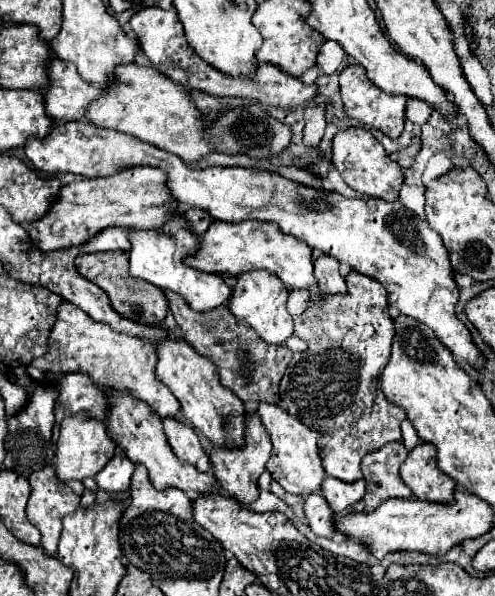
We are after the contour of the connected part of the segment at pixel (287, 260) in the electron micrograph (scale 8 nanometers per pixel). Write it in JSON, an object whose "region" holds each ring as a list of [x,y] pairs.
{"region":[[[216,220],[202,236],[200,236],[200,250],[184,260],[188,266],[198,268],[202,272],[228,272],[230,276],[238,276],[250,270],[268,270],[276,274],[282,284],[288,288],[310,290],[316,286],[314,280],[314,264],[312,264],[312,248],[296,238],[290,238],[274,226],[274,222],[258,222],[258,220],[244,220],[244,222],[222,222]]]}

